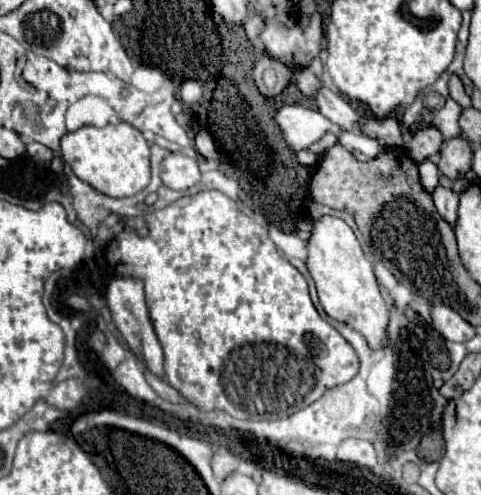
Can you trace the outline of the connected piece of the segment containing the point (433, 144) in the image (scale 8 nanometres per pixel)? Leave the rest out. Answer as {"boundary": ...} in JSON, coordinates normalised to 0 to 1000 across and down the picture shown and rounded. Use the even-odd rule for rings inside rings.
{"boundary":[[[875,257],[859,269],[859,281],[846,289],[846,309],[859,325],[875,325],[884,317],[904,321],[921,293],[921,273],[909,257]]]}

